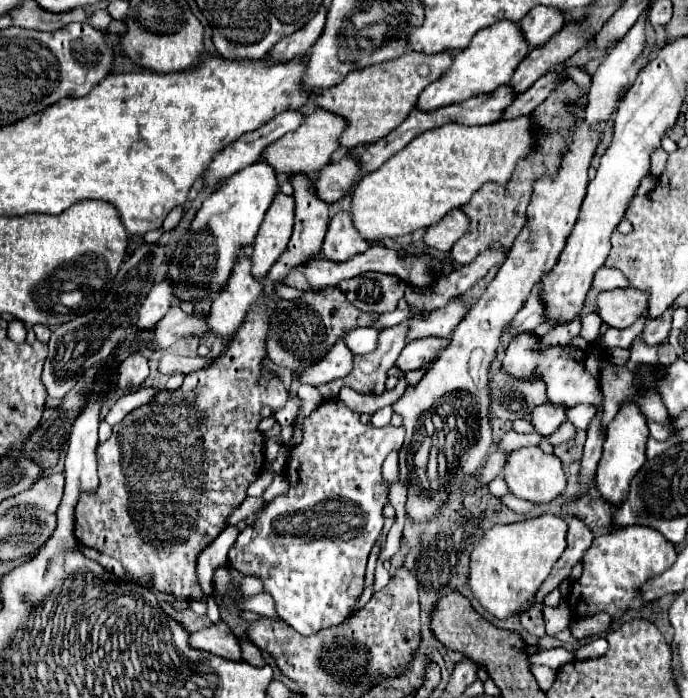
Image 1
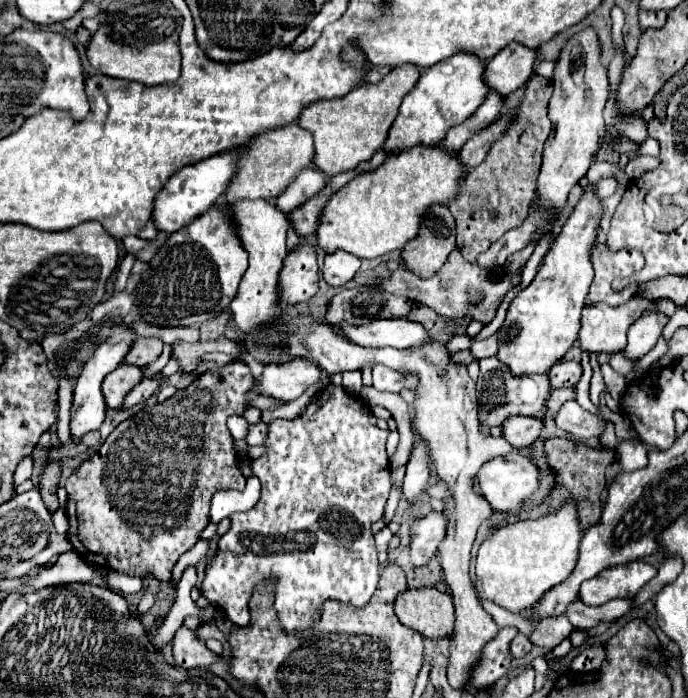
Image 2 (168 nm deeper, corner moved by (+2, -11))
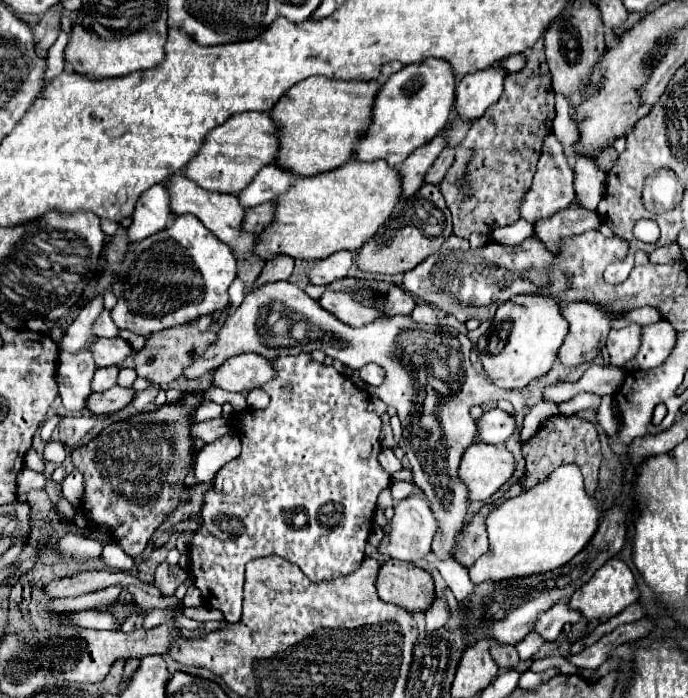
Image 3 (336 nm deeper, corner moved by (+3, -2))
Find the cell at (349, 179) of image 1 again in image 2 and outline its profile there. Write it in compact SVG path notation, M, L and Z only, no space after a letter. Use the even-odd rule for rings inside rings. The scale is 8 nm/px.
M305 168L301 170L293 182L273 200L273 204L281 212L289 212L289 208L297 208L297 204L303 204L309 196L317 194L323 186L325 180L329 180L323 172L317 172L317 168Z

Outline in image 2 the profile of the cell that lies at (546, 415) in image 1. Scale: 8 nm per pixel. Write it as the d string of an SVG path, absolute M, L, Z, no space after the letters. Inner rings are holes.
M511 416L501 424L503 438L513 446L513 448L527 448L529 444L535 442L541 430L541 420L531 418L531 416Z

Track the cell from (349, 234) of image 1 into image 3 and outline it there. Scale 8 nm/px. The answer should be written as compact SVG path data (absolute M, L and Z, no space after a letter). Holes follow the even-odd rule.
M336 251L332 253L328 259L318 261L312 271L310 271L310 283L316 285L328 285L336 279L342 279L348 275L350 265L352 265L354 257L350 251Z

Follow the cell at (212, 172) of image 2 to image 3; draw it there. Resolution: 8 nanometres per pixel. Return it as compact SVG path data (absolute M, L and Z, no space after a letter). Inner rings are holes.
M168 181L152 185L144 195L138 199L132 225L128 227L130 241L146 239L156 231L164 231L172 221L172 209L168 207Z

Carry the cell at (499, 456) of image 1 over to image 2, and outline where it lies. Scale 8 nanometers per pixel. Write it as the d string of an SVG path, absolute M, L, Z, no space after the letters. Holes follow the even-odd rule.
M429 512L427 516L411 522L411 564L415 568L429 564L437 552L437 544L445 536L445 516Z

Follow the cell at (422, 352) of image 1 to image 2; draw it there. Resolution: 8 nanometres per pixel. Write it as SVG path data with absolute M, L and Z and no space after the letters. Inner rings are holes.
M377 364L373 368L373 388L381 392L399 394L405 388L405 376L401 376L399 372L393 372L391 368L385 368L383 364Z

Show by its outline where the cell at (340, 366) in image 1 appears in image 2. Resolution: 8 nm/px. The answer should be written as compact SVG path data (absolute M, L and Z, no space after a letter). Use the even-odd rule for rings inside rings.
M307 360L293 362L293 364L265 364L259 378L255 378L253 392L277 398L277 400L295 400L299 398L309 384L317 382L321 370Z

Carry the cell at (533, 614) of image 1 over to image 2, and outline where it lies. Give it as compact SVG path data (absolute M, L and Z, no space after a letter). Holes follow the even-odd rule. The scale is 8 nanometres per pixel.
M517 634L517 636L513 638L511 646L509 646L509 650L511 650L511 656L513 656L513 658L521 658L521 656L529 654L529 652L531 652L531 648L533 648L533 644L531 644L531 642L529 642L529 638L527 638L527 636L523 636L523 634Z

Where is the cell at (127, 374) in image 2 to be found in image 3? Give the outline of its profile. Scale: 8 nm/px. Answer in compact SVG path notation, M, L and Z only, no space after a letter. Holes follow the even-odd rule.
M118 365L96 369L94 379L92 379L92 391L100 391L102 393L102 391L108 391L110 387L114 387L116 379L118 379L118 373L120 373Z

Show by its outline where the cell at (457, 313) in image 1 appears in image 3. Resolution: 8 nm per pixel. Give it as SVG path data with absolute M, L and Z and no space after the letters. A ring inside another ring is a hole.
M324 293L318 301L326 311L330 311L332 315L336 315L340 321L352 325L352 327L362 327L366 323L374 323L376 319L386 319L384 313L372 309L372 307L364 307L352 299L346 297L346 293Z

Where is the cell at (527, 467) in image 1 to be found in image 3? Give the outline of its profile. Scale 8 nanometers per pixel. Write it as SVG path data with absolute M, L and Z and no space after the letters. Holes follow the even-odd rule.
M474 443L462 455L460 479L468 485L470 499L486 501L514 475L514 469L516 459L504 445Z

